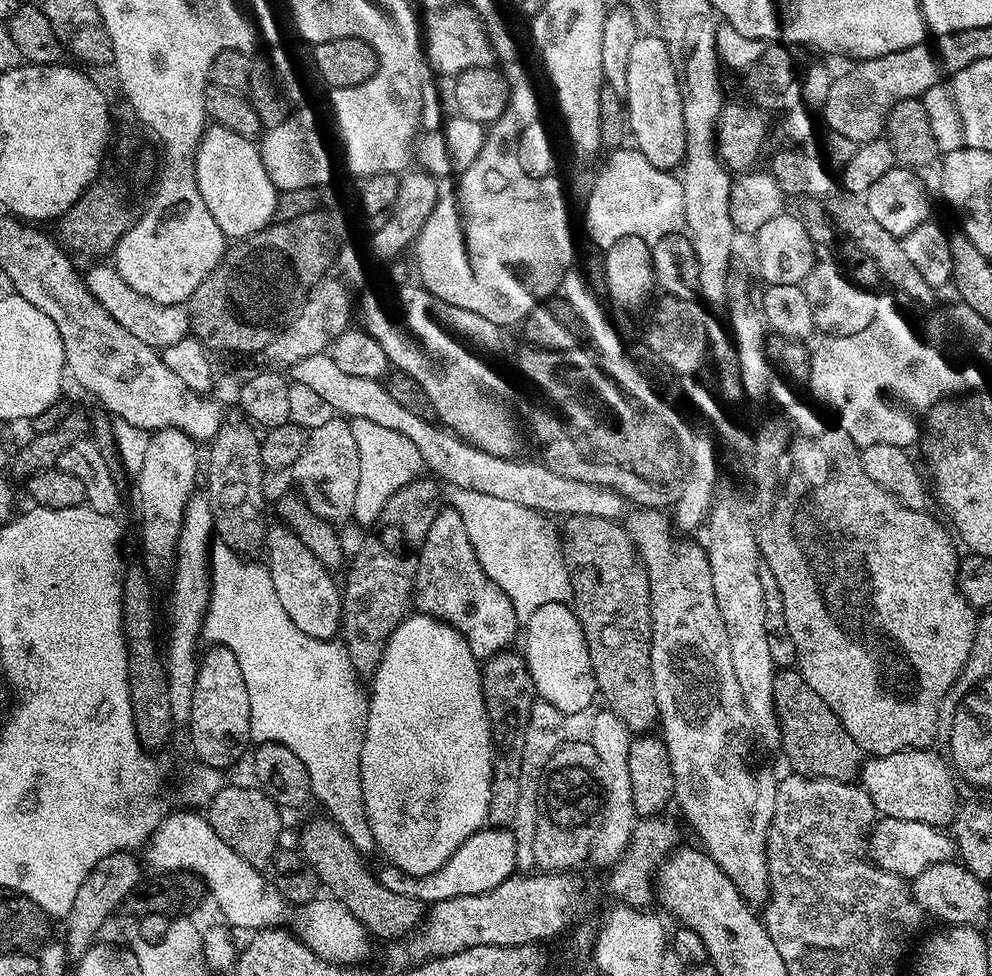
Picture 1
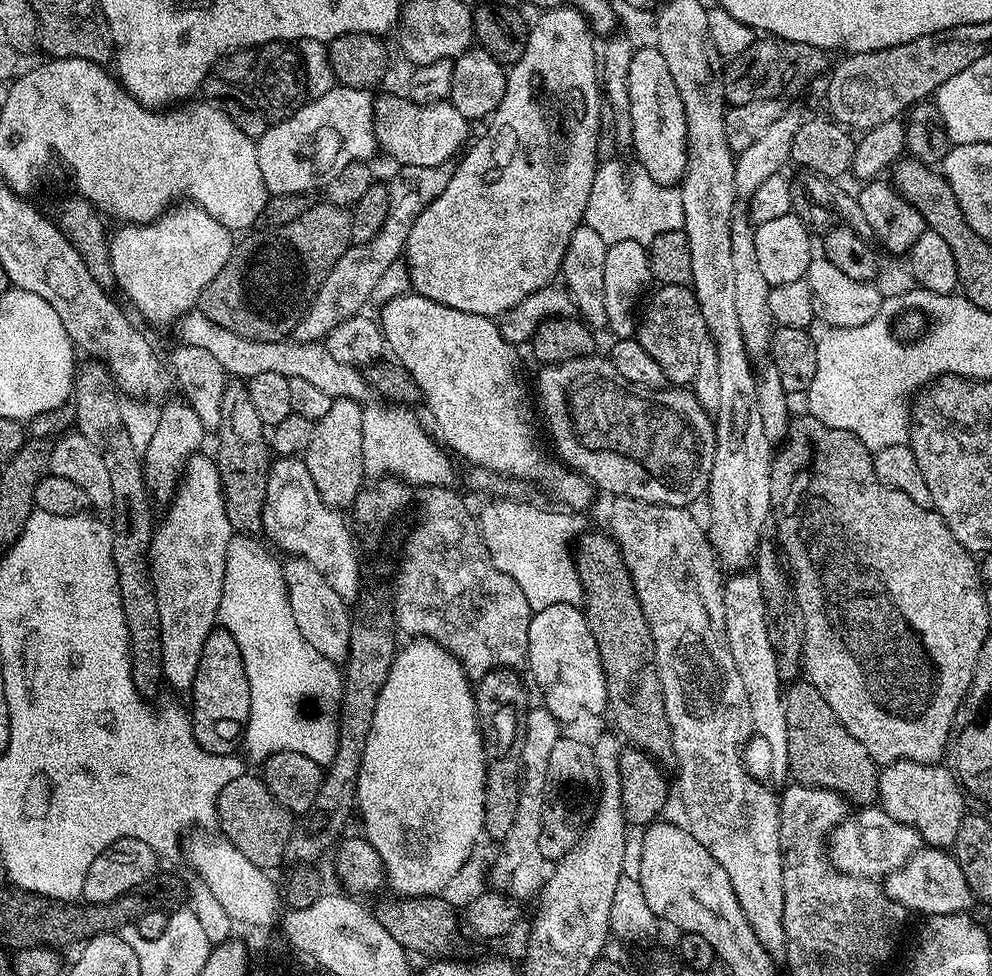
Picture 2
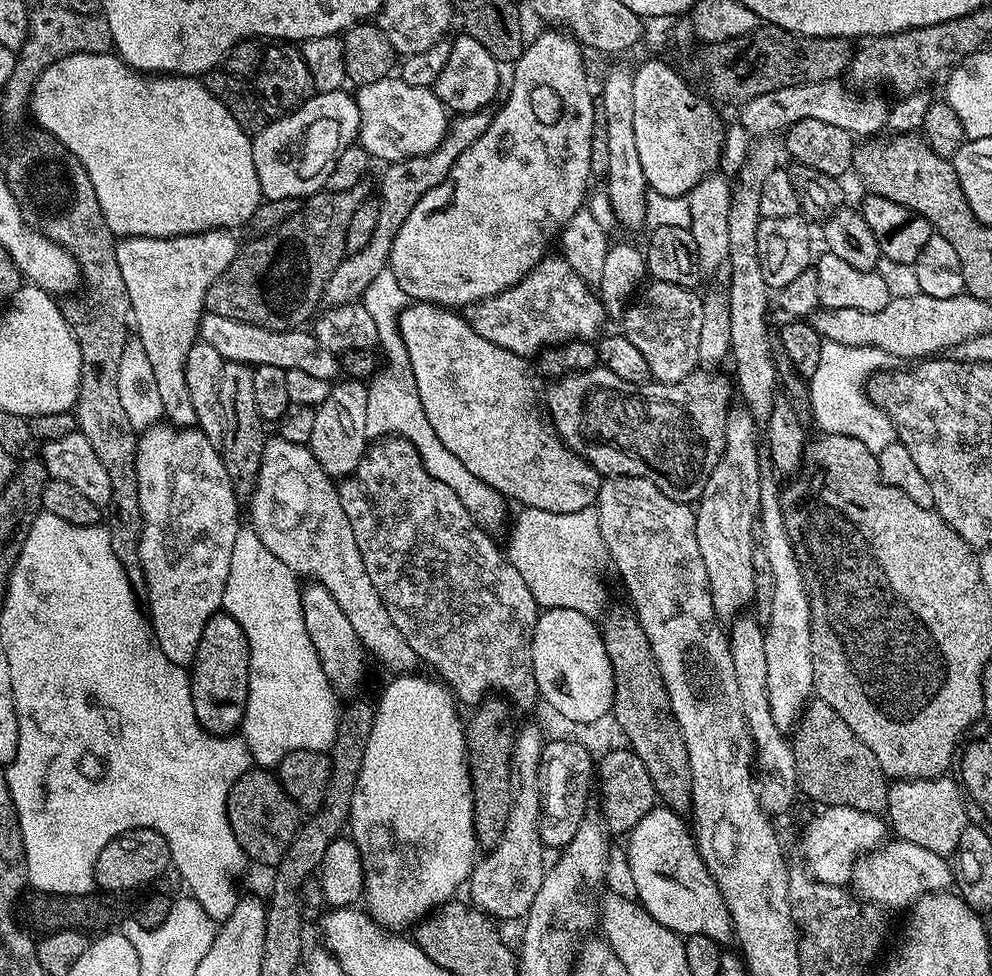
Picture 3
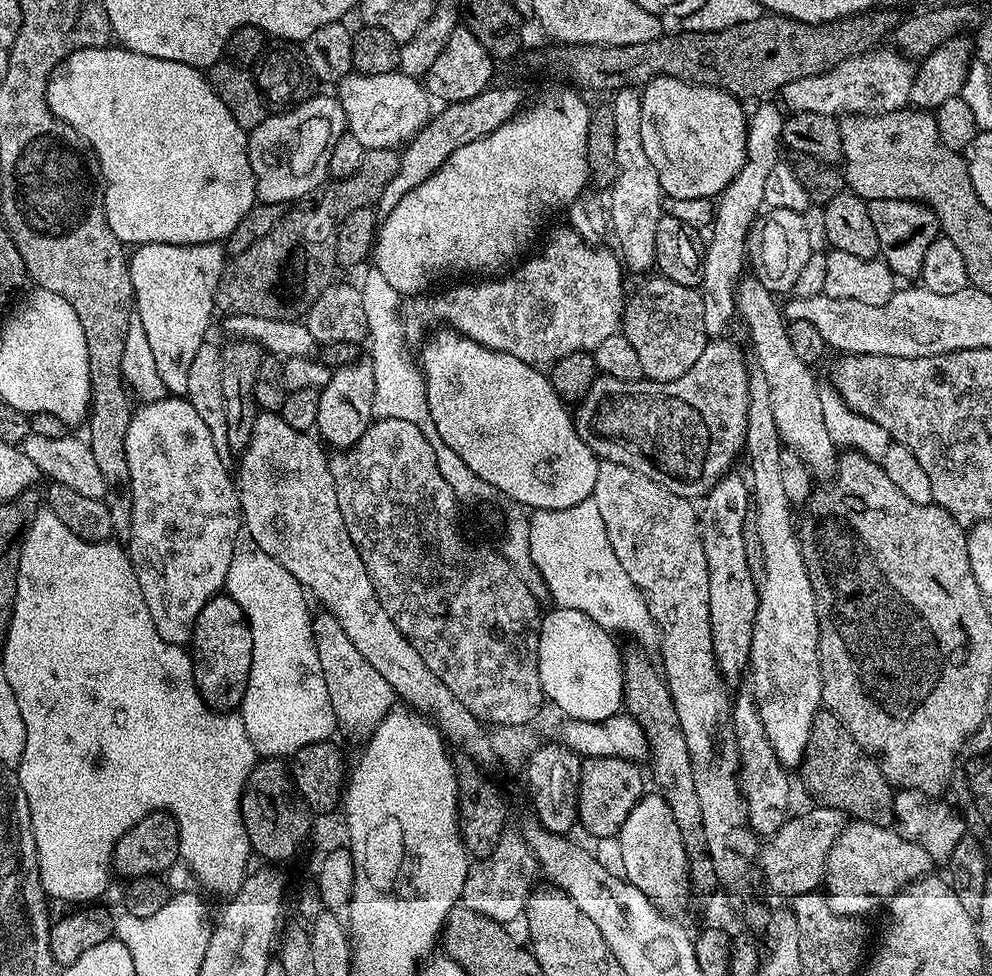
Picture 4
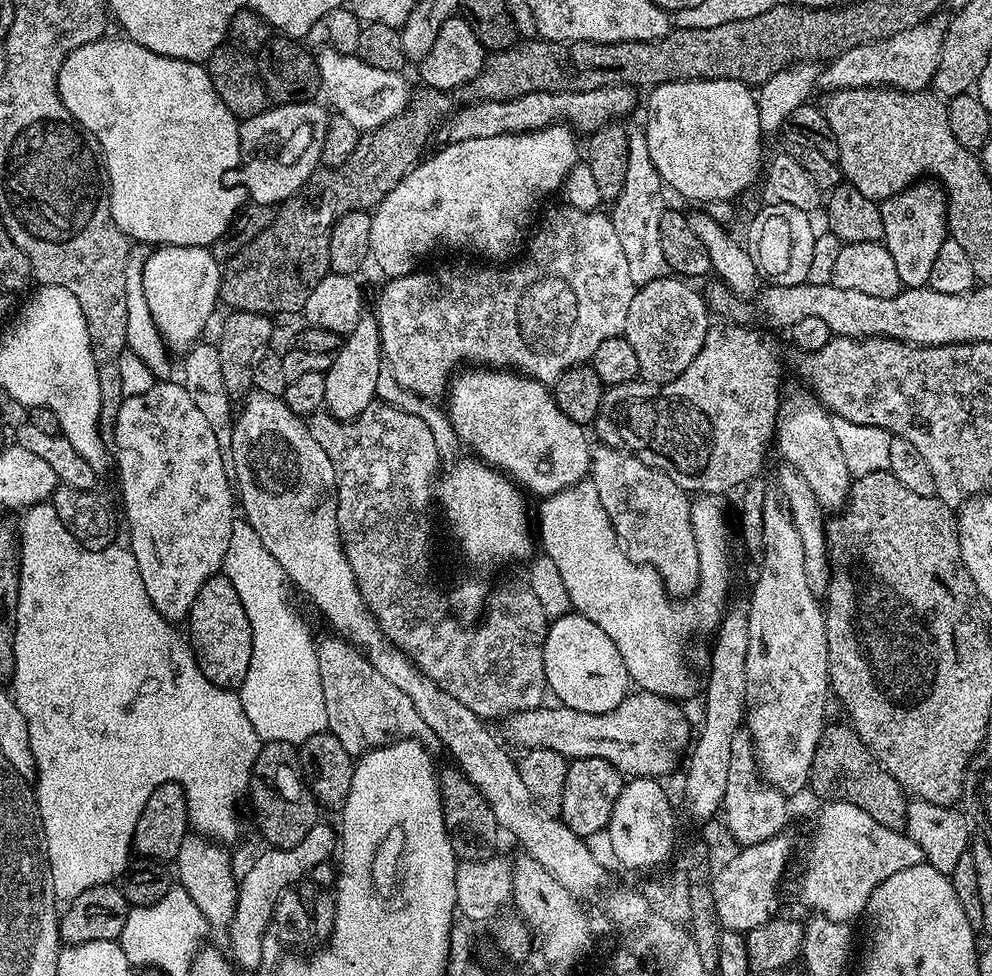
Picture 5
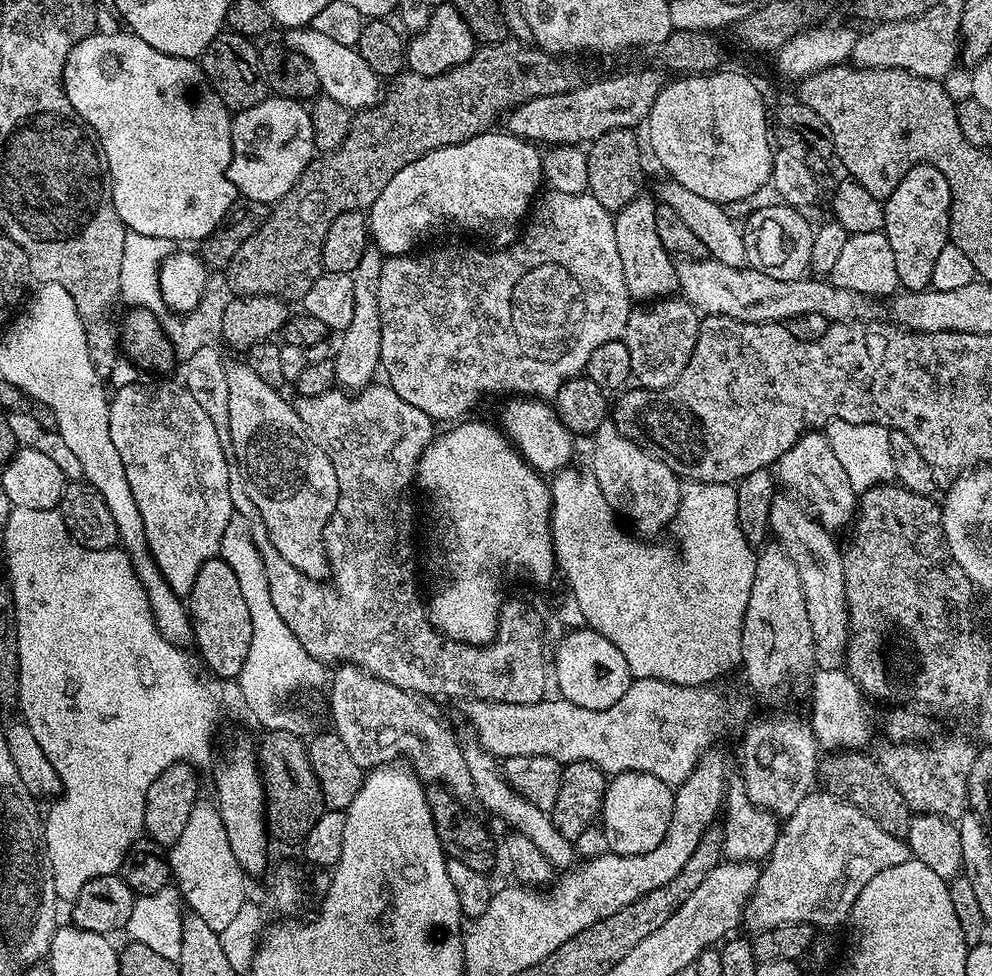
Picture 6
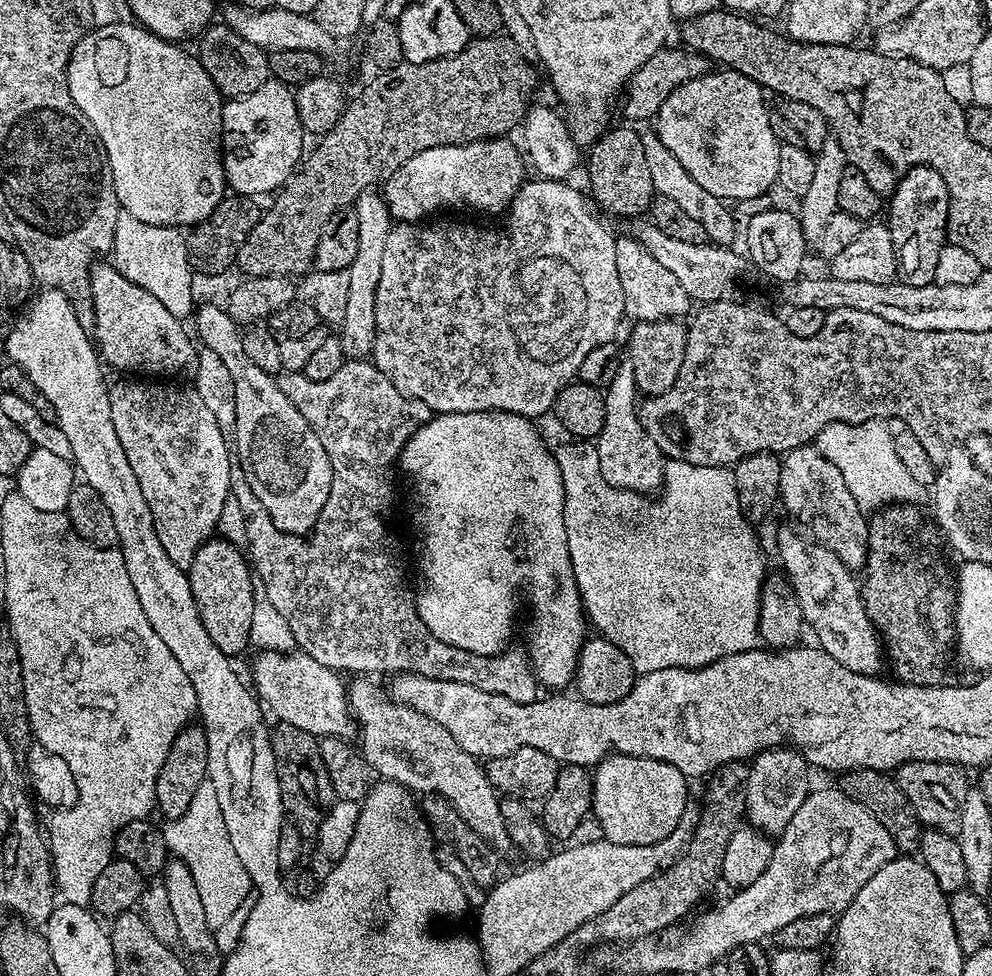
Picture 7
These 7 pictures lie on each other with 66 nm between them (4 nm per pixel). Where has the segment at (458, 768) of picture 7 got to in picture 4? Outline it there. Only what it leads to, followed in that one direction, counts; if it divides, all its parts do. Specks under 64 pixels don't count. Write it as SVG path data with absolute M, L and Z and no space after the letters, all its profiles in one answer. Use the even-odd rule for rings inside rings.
M320 610L313 615L312 637L318 650L322 678L326 682L326 694L330 694L337 729L348 736L371 736L397 703L395 690L390 682L386 682L386 678L382 678L382 674L378 674L378 670L374 670L374 666L370 666L370 662L366 662L366 658L362 658L354 642L350 642L346 630L338 626L338 618L329 612Z

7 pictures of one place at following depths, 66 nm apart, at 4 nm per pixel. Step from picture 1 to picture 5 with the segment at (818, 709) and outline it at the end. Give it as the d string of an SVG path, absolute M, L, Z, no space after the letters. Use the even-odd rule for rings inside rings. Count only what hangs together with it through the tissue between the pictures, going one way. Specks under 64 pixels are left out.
M825 723L818 750L814 750L808 783L810 792L821 796L821 801L845 800L858 806L858 810L866 810L874 822L882 822L882 826L895 832L903 829L909 797L898 781L877 762L871 750L860 740L860 735L847 723Z

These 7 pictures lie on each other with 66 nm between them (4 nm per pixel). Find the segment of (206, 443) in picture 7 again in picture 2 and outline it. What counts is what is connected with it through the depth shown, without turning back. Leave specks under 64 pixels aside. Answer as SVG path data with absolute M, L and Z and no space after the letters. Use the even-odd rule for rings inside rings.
M193 454L187 457L182 469L182 479L167 505L168 513L164 516L164 521L155 525L152 534L152 545L148 551L148 569L152 572L154 582L154 594L158 598L158 622L160 623L160 649L162 650L162 666L164 667L164 679L167 687L177 688L178 691L187 693L194 682L194 674L198 674L198 662L202 658L202 646L206 646L206 638L212 633L212 629L217 627L220 615L220 603L222 602L222 590L224 589L224 574L226 568L226 554L234 535L233 528L227 520L226 510L224 509L223 486L219 480L219 470L216 468L216 461L211 455Z

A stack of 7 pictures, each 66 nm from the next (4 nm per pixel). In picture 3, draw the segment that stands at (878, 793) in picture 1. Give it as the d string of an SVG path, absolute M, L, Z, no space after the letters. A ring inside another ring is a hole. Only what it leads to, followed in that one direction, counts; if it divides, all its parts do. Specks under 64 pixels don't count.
M945 774L921 780L892 780L888 785L888 806L886 820L899 839L914 842L914 846L923 846L925 850L934 850L934 854L945 858L951 857L958 846L958 837L968 825L968 806L964 799L961 785L951 775Z

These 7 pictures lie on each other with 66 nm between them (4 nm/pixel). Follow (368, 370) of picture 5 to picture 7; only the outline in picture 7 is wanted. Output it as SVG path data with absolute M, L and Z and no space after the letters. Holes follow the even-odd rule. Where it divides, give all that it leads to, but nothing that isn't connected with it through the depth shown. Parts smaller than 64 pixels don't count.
M369 190L356 199L354 215L358 222L358 254L346 271L350 274L350 299L346 304L346 318L342 325L344 355L348 358L371 357L376 345L376 291L382 274L382 257L386 251L386 238L394 226L388 212L388 202L379 191Z

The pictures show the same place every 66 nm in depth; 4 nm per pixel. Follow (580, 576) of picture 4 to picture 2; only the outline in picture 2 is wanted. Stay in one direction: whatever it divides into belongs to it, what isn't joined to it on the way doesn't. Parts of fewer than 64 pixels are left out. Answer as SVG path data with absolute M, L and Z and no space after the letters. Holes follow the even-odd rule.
M508 498L486 505L480 516L478 512L478 531L492 564L518 582L533 613L546 610L546 606L579 605L584 599L584 591L576 573L574 541L585 531L584 516L568 510L551 512L536 504L504 499Z

